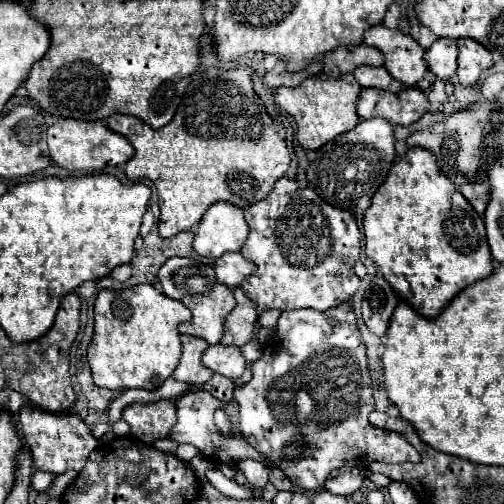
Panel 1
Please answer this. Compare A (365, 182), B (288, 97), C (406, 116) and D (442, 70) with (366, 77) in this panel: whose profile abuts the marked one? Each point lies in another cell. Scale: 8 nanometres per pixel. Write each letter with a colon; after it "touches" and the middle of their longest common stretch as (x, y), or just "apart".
A: apart
B: touches (356, 80)
C: touches (375, 87)
D: apart

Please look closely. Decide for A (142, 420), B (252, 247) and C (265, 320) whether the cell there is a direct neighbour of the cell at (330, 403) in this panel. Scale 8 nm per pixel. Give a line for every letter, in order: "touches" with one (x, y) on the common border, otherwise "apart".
A: apart
B: touches (316, 309)
C: touches (276, 322)

